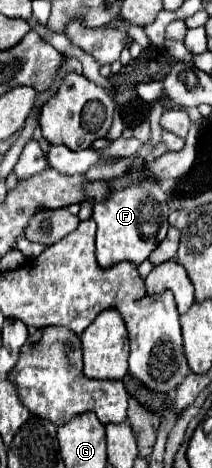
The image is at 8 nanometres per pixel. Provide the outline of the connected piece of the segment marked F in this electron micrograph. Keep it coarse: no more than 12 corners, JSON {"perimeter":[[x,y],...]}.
{"perimeter":[[142,160],[94,204],[102,268],[142,264],[166,238],[168,204]]}

